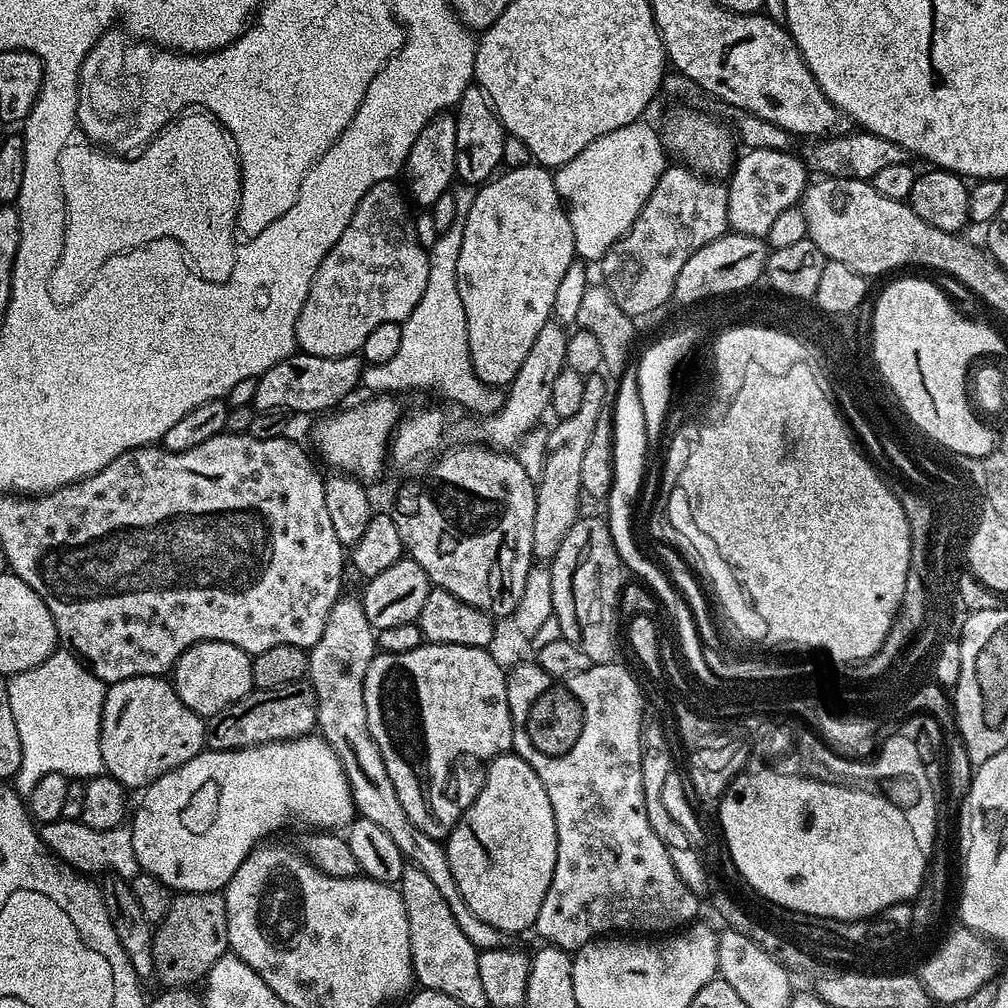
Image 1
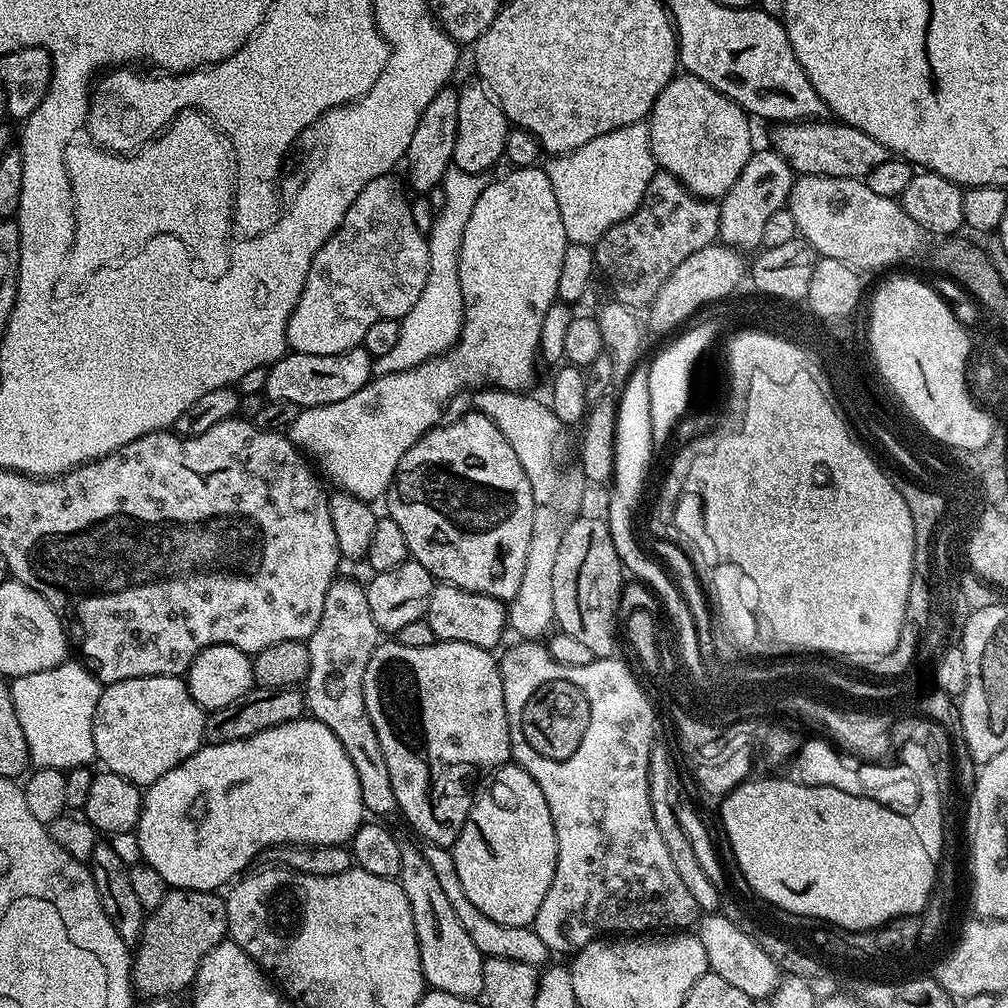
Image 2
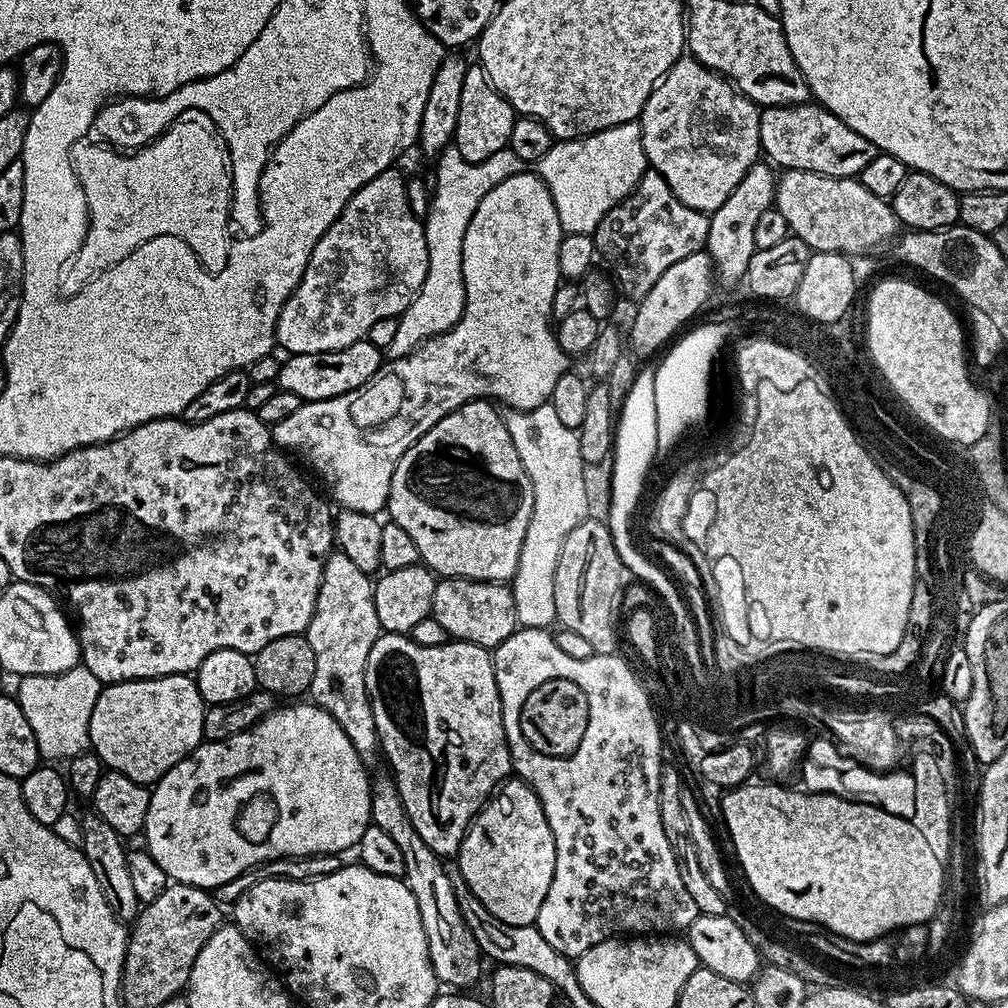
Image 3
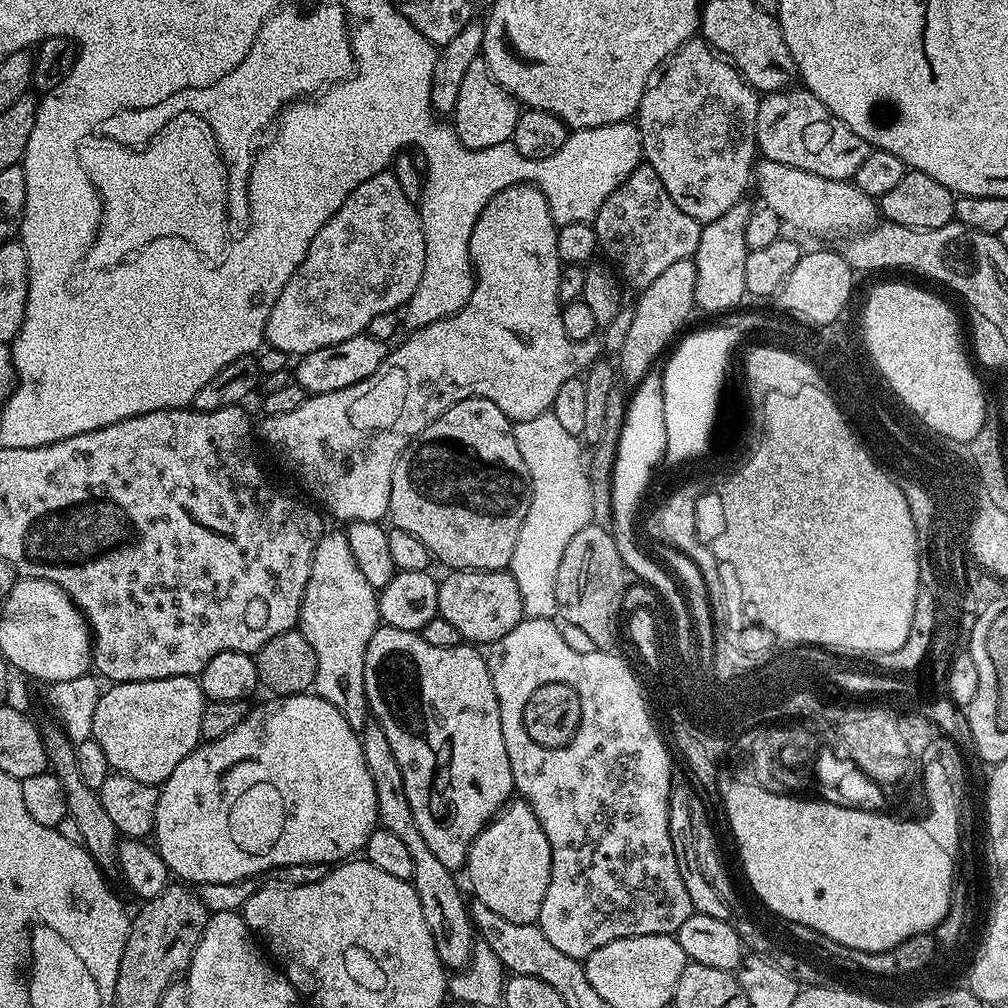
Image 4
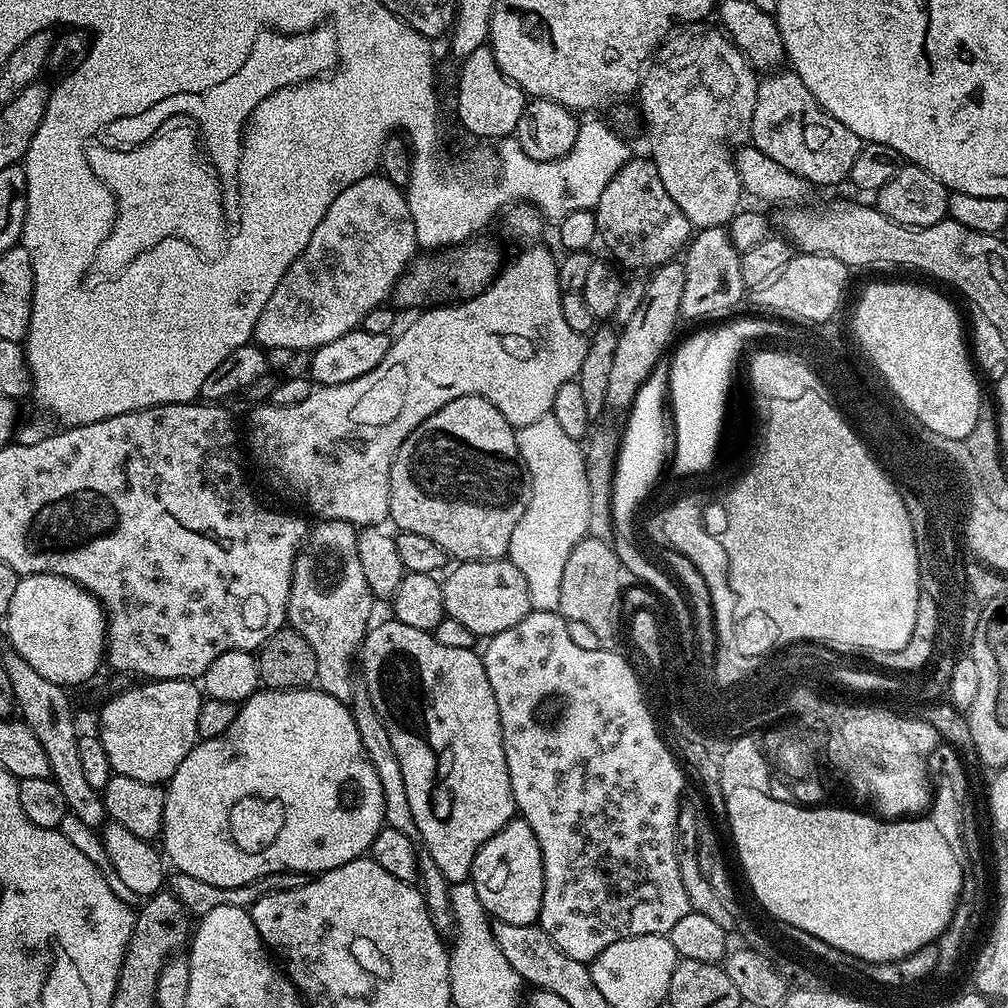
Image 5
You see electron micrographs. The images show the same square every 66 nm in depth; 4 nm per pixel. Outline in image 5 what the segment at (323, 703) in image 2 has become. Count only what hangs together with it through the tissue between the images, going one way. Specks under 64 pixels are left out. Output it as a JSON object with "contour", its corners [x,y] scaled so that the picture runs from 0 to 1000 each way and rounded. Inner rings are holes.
{"contour":[[[318,515],[307,527],[290,563],[285,618],[312,644],[315,653],[313,679],[318,687],[348,695],[355,675],[349,672],[349,654],[354,654],[369,615],[371,592],[359,570],[355,555],[355,525],[342,516]]]}

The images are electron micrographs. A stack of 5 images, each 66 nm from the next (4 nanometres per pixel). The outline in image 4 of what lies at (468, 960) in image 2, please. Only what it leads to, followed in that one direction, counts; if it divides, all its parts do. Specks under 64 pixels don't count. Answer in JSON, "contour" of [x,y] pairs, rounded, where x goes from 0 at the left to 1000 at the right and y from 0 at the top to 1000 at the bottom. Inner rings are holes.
{"contour":[[[366,716],[356,723],[355,729],[367,772],[371,772],[373,813],[376,820],[387,823],[387,827],[392,827],[402,837],[407,851],[411,853],[411,867],[407,876],[413,880],[415,895],[419,895],[423,919],[427,919],[427,927],[431,927],[435,950],[440,955],[441,961],[462,960],[470,939],[470,922],[465,898],[462,893],[460,897],[460,889],[448,870],[451,869],[449,862],[435,855],[435,850],[427,844],[423,831],[419,831],[419,826],[415,824],[415,815],[411,815],[411,804],[407,804],[407,792],[403,792],[403,776],[399,776],[399,764],[395,764],[391,744],[387,744],[387,735],[383,733],[383,724],[379,724],[377,718]]]}

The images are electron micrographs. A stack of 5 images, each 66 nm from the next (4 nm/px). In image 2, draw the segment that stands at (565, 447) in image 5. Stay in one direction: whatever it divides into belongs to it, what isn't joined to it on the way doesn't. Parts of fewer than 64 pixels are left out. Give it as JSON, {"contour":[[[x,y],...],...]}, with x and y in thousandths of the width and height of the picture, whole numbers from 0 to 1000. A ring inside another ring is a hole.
{"contour":[[[497,385],[473,386],[469,390],[468,403],[471,408],[486,415],[494,423],[494,427],[498,427],[498,431],[502,431],[502,438],[510,442],[510,450],[514,450],[514,458],[518,458],[522,474],[526,474],[532,499],[530,526],[526,534],[526,546],[522,546],[522,565],[518,565],[518,581],[514,581],[514,589],[511,595],[503,600],[503,604],[504,623],[516,630],[513,632],[532,637],[549,622],[552,614],[550,557],[554,555],[554,542],[558,542],[561,524],[574,509],[574,496],[577,494],[580,475],[571,466],[562,469],[560,473],[552,469],[552,439],[555,438],[558,428],[556,416],[541,398],[539,401],[524,392]]]}

